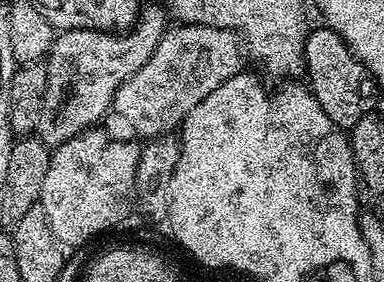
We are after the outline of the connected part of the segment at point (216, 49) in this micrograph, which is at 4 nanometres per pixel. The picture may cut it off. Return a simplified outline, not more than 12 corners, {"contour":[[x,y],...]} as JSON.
{"contour":[[178,24],[115,92],[146,140],[243,73],[234,31]]}

